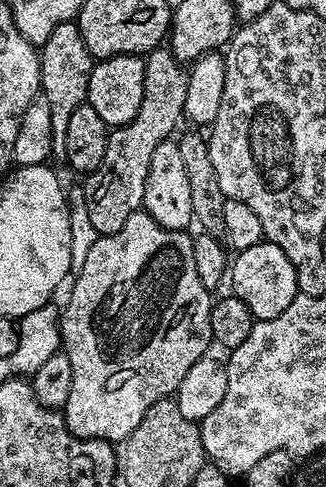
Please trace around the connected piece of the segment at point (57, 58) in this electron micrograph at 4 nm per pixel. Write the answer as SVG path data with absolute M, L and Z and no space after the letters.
M78 22L62 23L49 33L49 41L45 41L39 51L39 86L45 101L49 101L49 113L53 120L53 145L51 154L56 160L65 160L65 129L69 126L69 117L76 109L87 101L89 89L89 73L94 69L96 60L89 53L85 41L81 37Z

